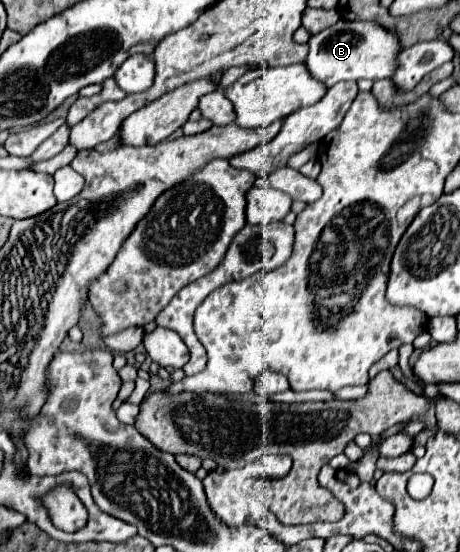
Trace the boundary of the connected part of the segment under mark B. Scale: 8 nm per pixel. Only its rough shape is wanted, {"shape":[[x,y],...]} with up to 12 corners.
{"shape":[[339,20],[307,42],[307,70],[327,88],[383,80],[397,38],[377,22]]}

